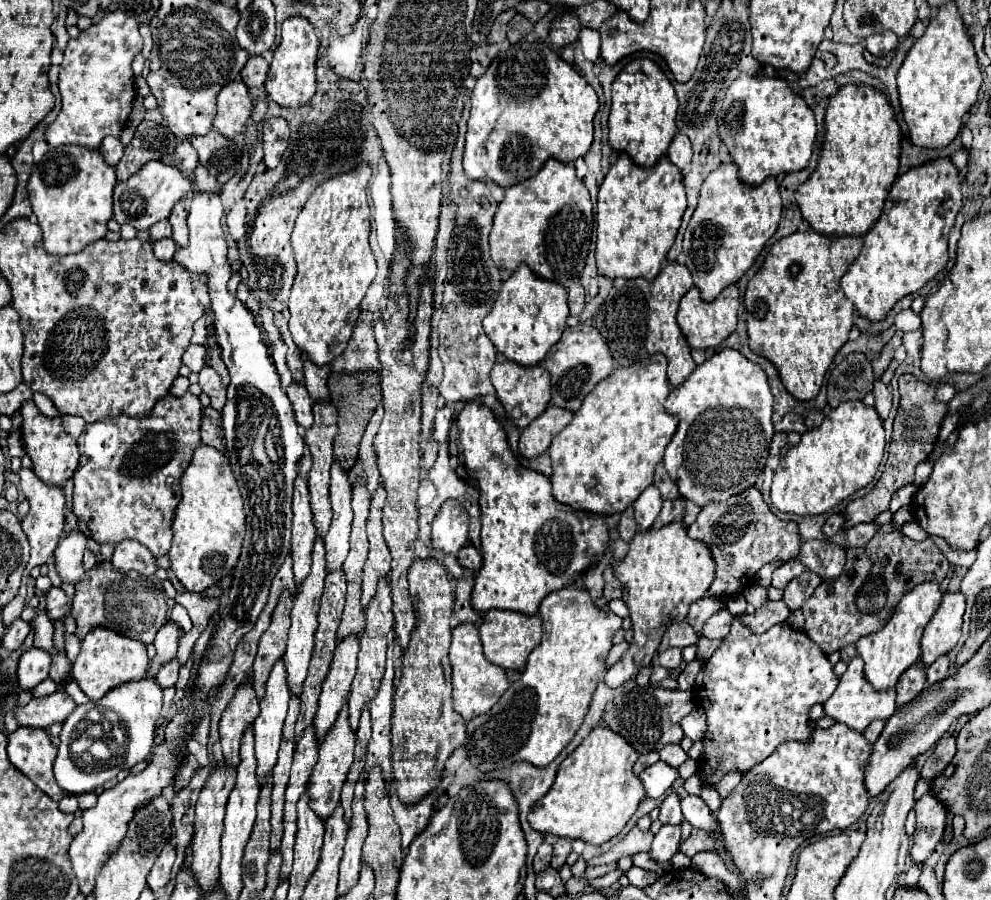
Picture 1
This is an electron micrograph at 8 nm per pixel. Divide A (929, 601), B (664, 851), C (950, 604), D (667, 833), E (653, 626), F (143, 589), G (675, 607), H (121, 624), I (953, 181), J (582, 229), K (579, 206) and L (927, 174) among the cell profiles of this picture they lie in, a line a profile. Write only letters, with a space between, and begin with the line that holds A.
A
B D
C
E G
F H
I L
J K

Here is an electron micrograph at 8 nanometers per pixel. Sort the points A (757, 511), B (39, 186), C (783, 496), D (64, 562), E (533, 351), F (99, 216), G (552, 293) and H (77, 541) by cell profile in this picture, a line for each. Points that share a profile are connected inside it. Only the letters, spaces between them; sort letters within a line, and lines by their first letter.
A
B F
C
D H
E G

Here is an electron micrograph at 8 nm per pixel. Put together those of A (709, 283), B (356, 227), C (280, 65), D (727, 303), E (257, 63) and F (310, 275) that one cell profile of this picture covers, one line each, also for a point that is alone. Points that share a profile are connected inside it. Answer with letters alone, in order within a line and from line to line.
A
B F
C
D
E

